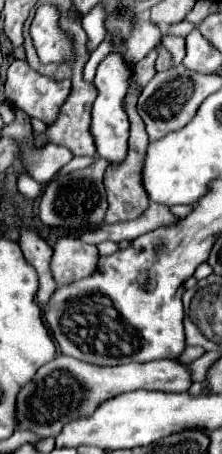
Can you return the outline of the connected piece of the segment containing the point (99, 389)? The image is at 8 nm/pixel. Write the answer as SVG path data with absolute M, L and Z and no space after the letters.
M55 356L49 364L41 366L39 372L35 374L35 380L29 382L21 394L17 396L17 420L19 420L19 428L25 430L33 430L39 436L47 438L47 436L57 436L63 426L71 420L77 420L81 416L91 416L99 404L103 404L105 400L123 394L123 392L131 392L131 390L163 390L163 392L187 392L191 386L191 370L187 364L179 362L179 360L153 360L153 362L133 362L133 364L125 364L125 366L95 366L95 364L87 364L87 362L79 362L71 356Z

